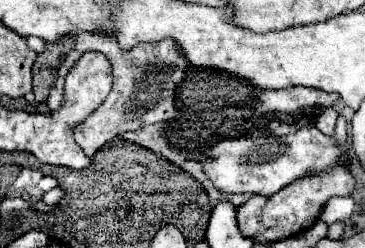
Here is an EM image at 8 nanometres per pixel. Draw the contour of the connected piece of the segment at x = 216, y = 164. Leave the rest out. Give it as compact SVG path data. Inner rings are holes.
M345 118L337 120L337 134L333 138L319 132L315 126L307 126L303 130L291 132L287 136L241 136L241 138L225 138L203 152L203 172L213 182L213 186L221 194L261 194L271 196L279 192L283 186L291 184L299 176L323 172L327 168L337 166L337 158L341 154L347 156L345 142Z

